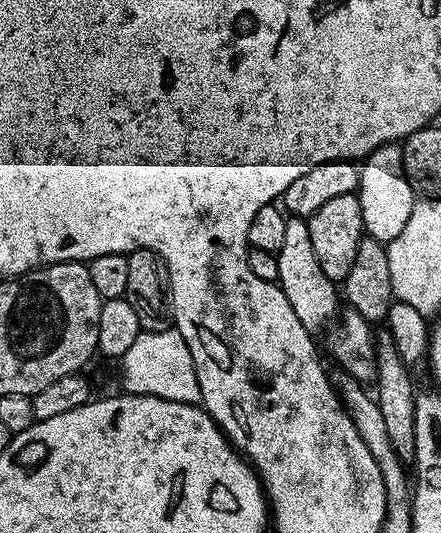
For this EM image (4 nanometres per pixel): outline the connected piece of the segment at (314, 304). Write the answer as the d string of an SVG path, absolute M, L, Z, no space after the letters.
M288 218L285 225L285 237L281 244L281 249L277 253L277 273L279 274L278 285L285 293L289 305L293 305L293 313L297 313L297 321L305 325L305 329L312 333L318 332L318 327L323 327L327 322L334 320L341 311L341 295L337 290L337 284L321 270L320 263L317 262L317 256L313 254L313 241L309 238L309 229L306 219Z

